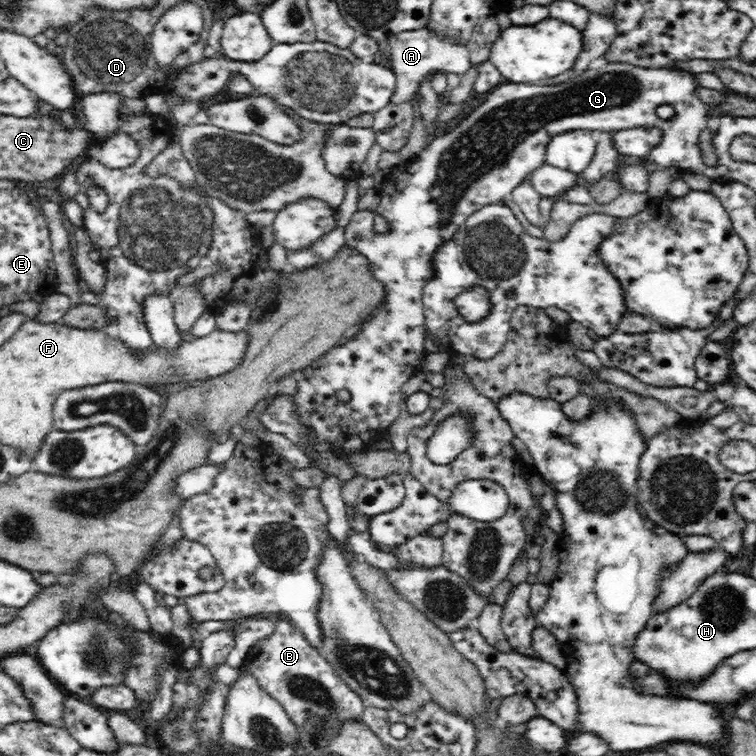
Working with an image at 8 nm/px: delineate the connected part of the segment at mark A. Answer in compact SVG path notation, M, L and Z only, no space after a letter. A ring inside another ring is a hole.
M425 28L396 33L388 38L388 45L390 45L390 50L388 50L389 68L395 74L396 79L392 96L389 98L390 105L414 102L414 95L419 90L419 82L425 74L434 71L446 71L461 75L472 66L466 46L450 42L447 38L438 38L433 32Z

